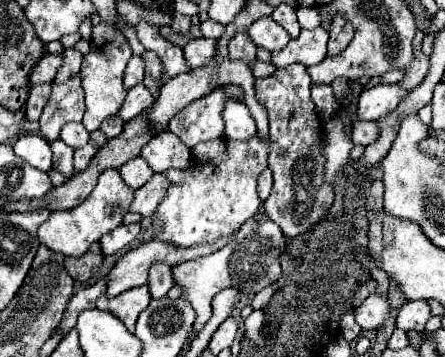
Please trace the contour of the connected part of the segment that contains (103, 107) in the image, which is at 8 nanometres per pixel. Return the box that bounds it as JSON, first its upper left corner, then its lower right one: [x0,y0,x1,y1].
[82,22,132,132]

